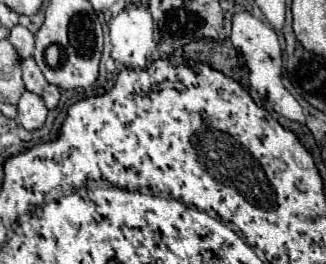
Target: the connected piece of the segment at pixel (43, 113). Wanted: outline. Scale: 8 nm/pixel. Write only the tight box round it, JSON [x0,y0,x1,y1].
[17,89,49,131]

